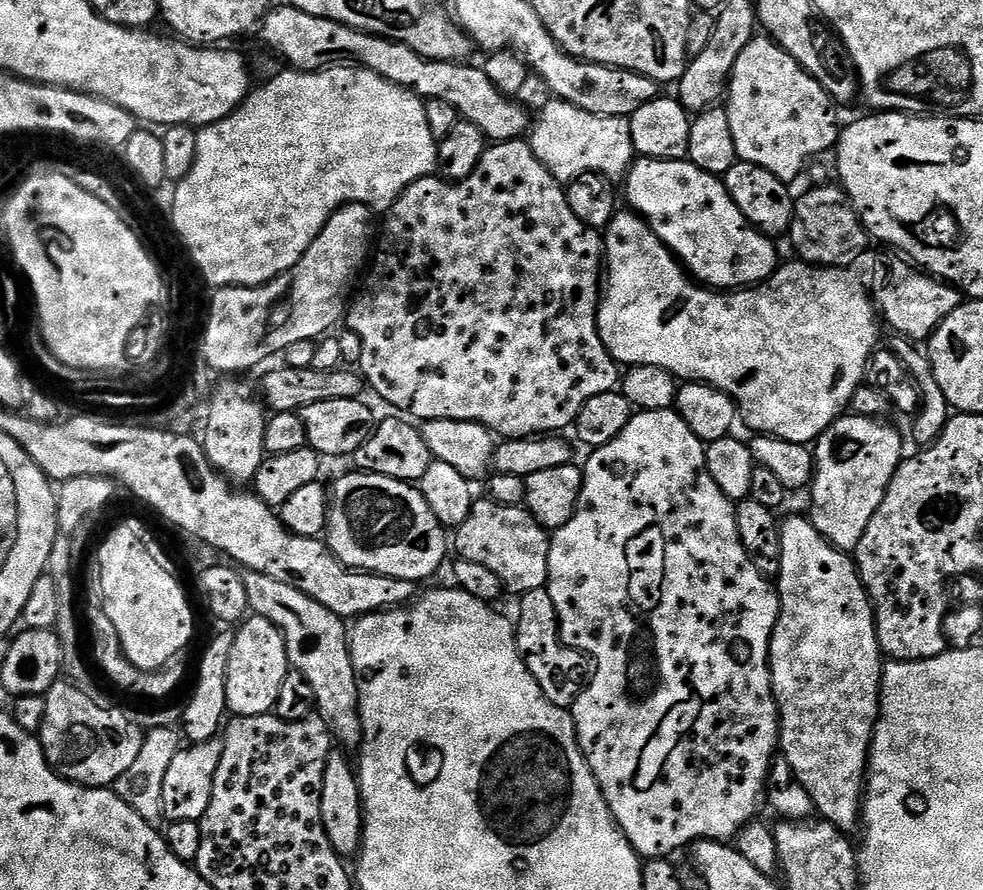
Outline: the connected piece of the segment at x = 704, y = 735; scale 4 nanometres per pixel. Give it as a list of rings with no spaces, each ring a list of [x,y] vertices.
[[[672,408],[654,410],[653,412],[637,411],[633,415],[632,421],[626,426],[626,430],[622,430],[622,434],[618,434],[618,438],[614,438],[614,442],[606,442],[606,446],[595,449],[589,455],[592,457],[589,458],[588,465],[583,465],[582,468],[584,485],[582,486],[582,494],[578,498],[578,506],[574,510],[570,522],[566,522],[566,526],[557,528],[551,533],[548,546],[548,582],[546,587],[550,598],[554,598],[554,610],[558,610],[560,636],[564,639],[564,645],[584,653],[594,665],[594,671],[591,673],[588,687],[576,699],[574,706],[570,710],[572,720],[576,723],[576,737],[580,743],[580,749],[584,751],[586,762],[606,798],[608,809],[611,810],[612,816],[616,820],[616,825],[624,831],[624,837],[630,842],[630,846],[636,851],[636,855],[644,860],[675,857],[674,854],[679,848],[685,847],[684,849],[687,849],[698,840],[735,841],[739,832],[757,819],[759,812],[756,811],[759,810],[760,804],[762,808],[762,797],[765,795],[768,783],[768,771],[774,757],[777,755],[780,743],[780,713],[776,711],[776,699],[772,697],[772,669],[768,667],[768,651],[772,641],[772,631],[778,622],[778,614],[780,613],[780,593],[773,585],[772,588],[768,585],[771,584],[769,577],[763,576],[754,566],[752,559],[746,554],[736,525],[736,504],[728,500],[726,494],[722,494],[722,490],[718,490],[718,485],[715,484],[714,478],[710,478],[710,470],[706,470],[705,447],[705,441],[698,439],[694,434],[694,430],[690,430],[690,426],[686,426],[686,422],[679,412]]]

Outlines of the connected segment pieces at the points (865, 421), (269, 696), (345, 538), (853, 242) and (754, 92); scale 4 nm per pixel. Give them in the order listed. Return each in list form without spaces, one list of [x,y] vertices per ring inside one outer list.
[[[845,414],[814,441],[816,471],[812,477],[812,524],[839,552],[855,553],[870,518],[905,459],[904,440],[880,418]]]
[[[253,615],[235,629],[233,650],[226,666],[227,711],[232,716],[266,716],[275,709],[282,678],[290,671],[282,634],[266,618]]]
[[[352,470],[349,476],[338,477],[336,485],[330,488],[326,543],[330,551],[348,568],[413,582],[430,579],[443,566],[448,552],[450,556],[449,533],[438,522],[438,518],[434,518],[434,510],[430,510],[426,498],[422,498],[419,487],[402,480],[386,478],[382,474],[359,470]]]
[[[828,184],[825,188],[812,188],[801,200],[799,197],[795,201],[790,237],[792,236],[792,244],[800,255],[797,257],[803,263],[822,268],[851,269],[852,263],[870,245],[870,237],[854,206],[848,201],[843,187],[833,184]]]
[[[756,34],[742,54],[738,55],[727,83],[726,111],[737,157],[743,163],[770,170],[774,178],[785,182],[798,179],[804,167],[827,148],[828,151],[835,149],[842,131],[842,123],[836,117],[838,105],[831,94],[797,60],[790,58],[786,50],[777,46],[775,40],[764,34]]]

